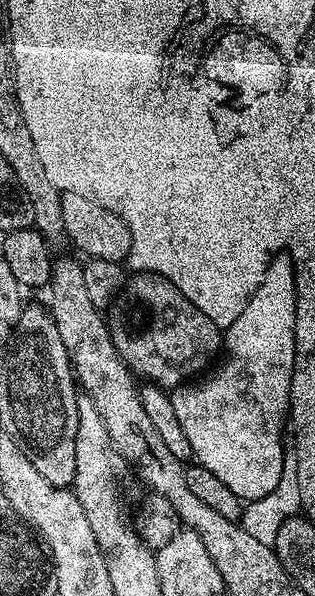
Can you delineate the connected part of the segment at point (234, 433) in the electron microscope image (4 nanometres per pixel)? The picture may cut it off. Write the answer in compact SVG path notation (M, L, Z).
M282 251L271 259L259 287L255 287L255 295L247 299L247 307L239 311L239 319L231 323L229 328L223 333L223 357L225 362L210 375L206 381L198 380L196 383L182 383L172 390L171 396L175 407L176 418L183 427L183 432L187 435L190 444L190 451L195 458L196 464L207 467L211 475L215 475L226 487L231 487L235 495L240 497L242 502L248 503L253 500L262 499L265 495L270 495L271 491L279 484L279 477L283 472L283 443L281 436L287 430L287 418L289 417L289 392L295 380L295 311L297 310L297 275L293 272L293 258L288 252Z

